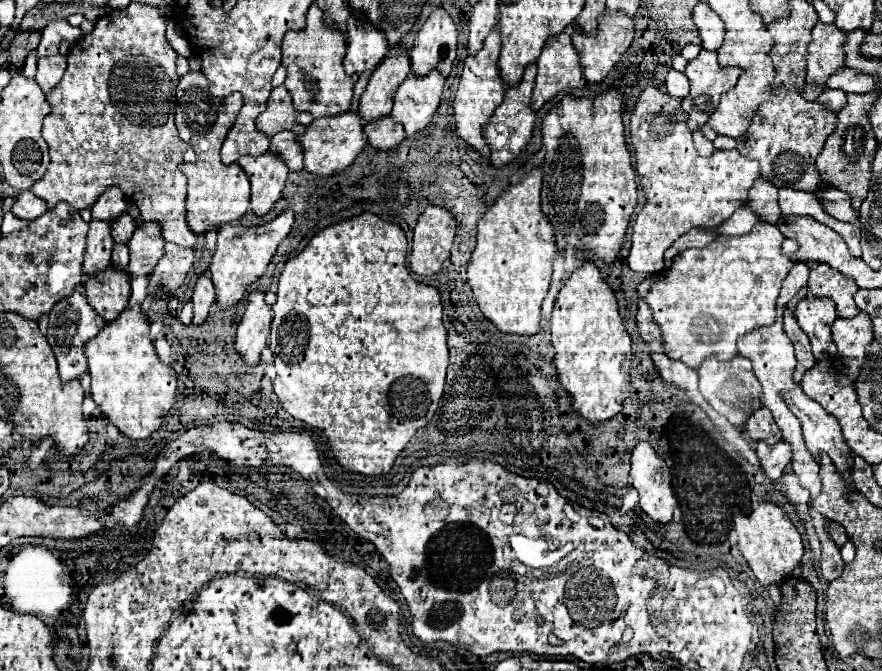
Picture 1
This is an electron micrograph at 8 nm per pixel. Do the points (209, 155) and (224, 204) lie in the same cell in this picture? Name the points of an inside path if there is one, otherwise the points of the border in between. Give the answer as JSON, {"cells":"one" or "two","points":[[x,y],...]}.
{"cells":"one","points":[[219,179]]}

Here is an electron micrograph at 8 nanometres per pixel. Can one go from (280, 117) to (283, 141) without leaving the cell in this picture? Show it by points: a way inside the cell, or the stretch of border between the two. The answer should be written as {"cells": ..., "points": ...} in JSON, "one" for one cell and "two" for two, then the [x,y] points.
{"cells":"two","points":[[271,139],[272,136],[274,136],[274,134],[277,134],[278,132],[284,130],[289,130],[290,132],[296,133],[297,137]]}

